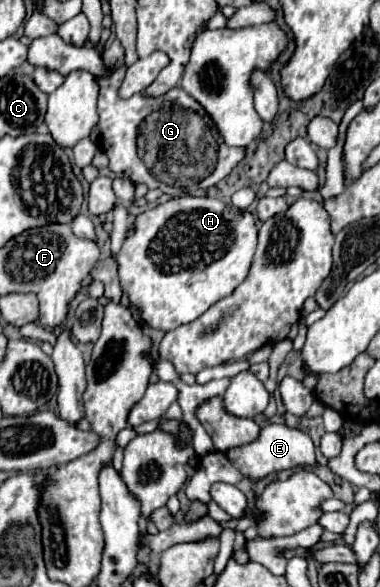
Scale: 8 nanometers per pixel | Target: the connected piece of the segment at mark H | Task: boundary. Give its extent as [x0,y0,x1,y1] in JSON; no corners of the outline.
[119,195,257,331]

